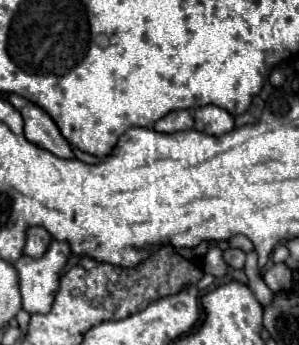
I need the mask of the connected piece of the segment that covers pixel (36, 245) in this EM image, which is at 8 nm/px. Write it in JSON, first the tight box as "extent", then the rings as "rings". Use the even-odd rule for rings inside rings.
{"extent":[24,227,50,257],"rings":[[[28,227],[26,229],[26,245],[24,253],[30,257],[42,257],[50,245],[50,233],[44,227]]]}

